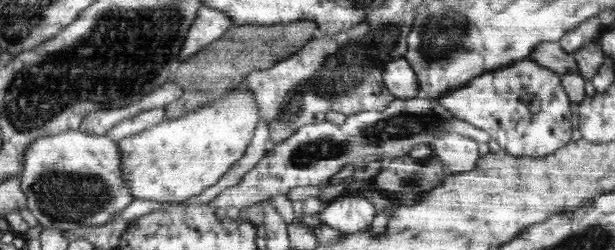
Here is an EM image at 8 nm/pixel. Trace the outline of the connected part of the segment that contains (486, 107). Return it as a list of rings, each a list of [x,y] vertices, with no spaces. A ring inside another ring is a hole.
[[[524,59],[496,71],[484,72],[484,75],[476,76],[459,90],[442,94],[437,101],[452,115],[488,133],[500,145],[502,151],[514,157],[552,155],[557,149],[564,147],[571,138],[572,101],[564,91],[560,75],[532,60]]]

